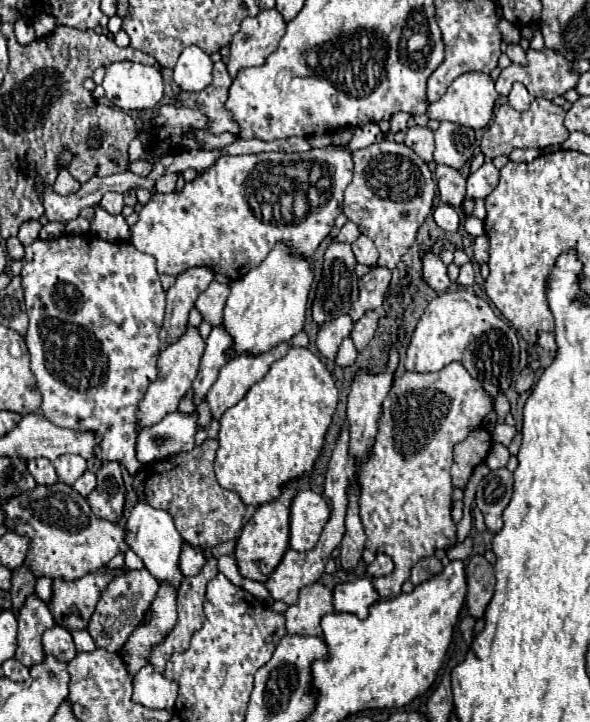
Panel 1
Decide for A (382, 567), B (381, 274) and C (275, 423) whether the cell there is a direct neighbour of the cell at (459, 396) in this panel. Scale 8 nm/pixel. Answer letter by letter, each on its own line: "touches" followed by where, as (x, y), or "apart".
A: touches (392, 563)
B: apart
C: apart

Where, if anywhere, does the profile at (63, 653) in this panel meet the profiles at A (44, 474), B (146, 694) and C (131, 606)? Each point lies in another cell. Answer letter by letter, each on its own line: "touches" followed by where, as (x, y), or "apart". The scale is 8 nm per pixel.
A: apart
B: apart
C: apart

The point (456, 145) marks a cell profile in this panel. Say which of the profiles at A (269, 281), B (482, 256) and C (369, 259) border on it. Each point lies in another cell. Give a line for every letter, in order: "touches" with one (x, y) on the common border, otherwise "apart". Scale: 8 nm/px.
A: apart
B: apart
C: apart

